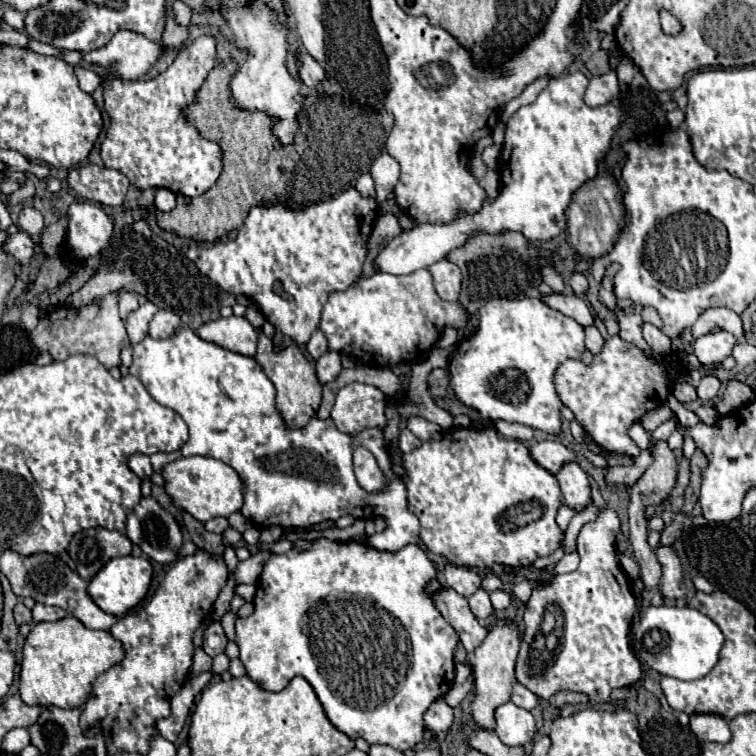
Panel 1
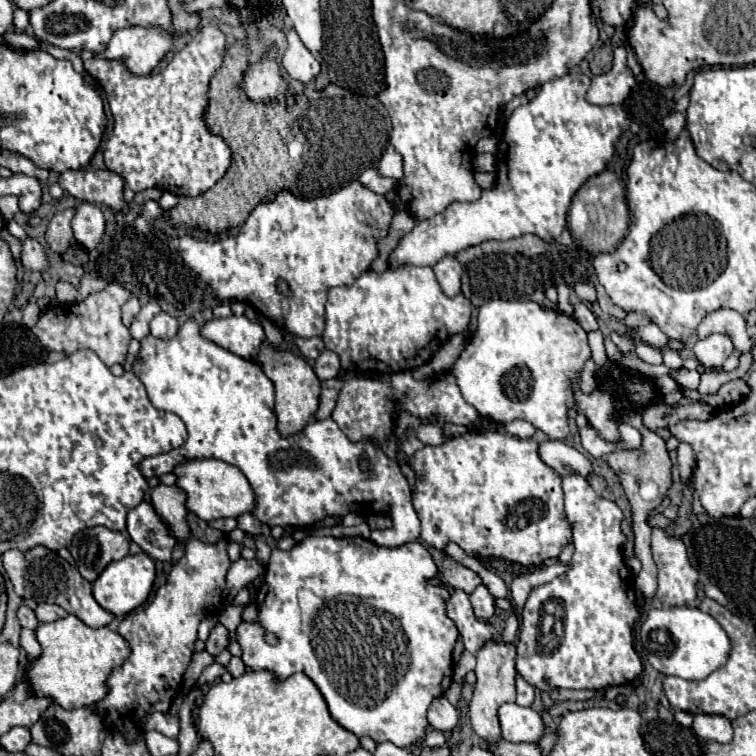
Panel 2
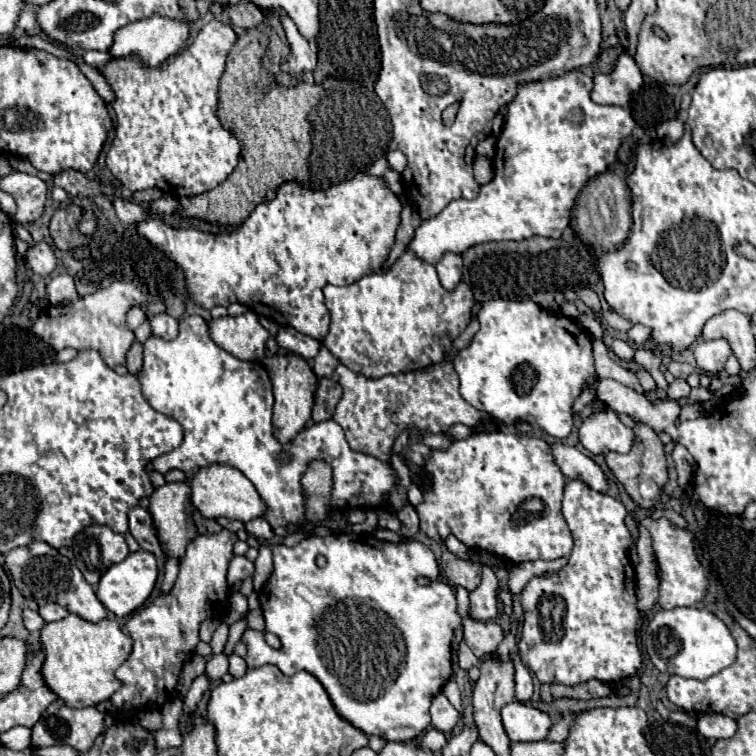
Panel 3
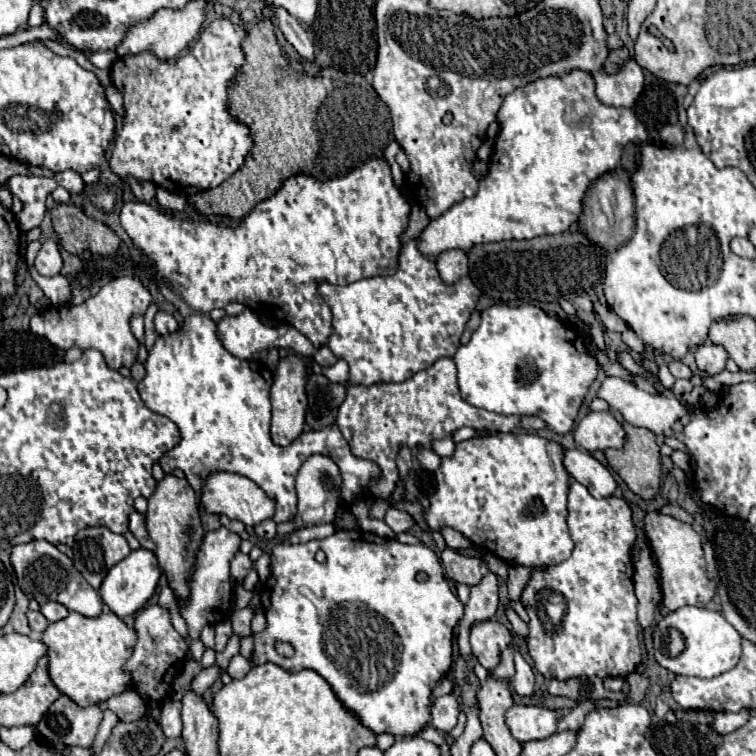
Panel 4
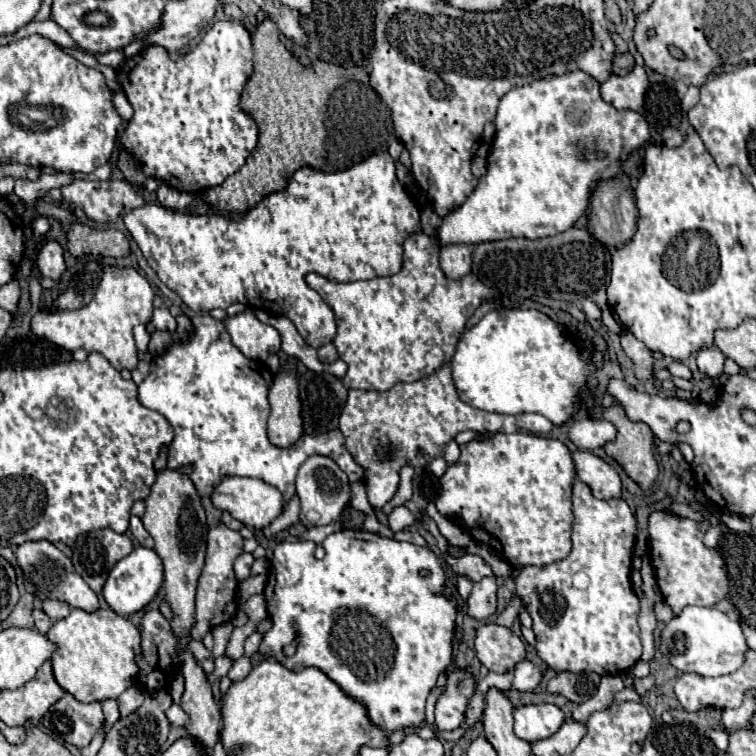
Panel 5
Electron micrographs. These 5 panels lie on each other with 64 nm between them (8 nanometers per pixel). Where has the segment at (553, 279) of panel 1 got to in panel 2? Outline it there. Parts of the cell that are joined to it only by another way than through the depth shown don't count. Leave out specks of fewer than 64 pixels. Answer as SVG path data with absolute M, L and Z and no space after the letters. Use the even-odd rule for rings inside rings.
M558 284L556 290L558 290L558 310L562 314L568 314L568 316L574 314L574 306L570 302L570 290L568 290L568 286L566 284Z

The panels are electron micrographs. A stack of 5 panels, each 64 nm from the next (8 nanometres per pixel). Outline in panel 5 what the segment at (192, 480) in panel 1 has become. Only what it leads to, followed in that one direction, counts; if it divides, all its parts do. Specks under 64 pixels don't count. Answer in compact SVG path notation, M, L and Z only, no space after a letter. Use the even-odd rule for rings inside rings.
M238 476L224 478L216 486L212 494L212 502L216 508L230 512L236 520L240 520L244 526L250 526L250 528L266 528L274 518L282 514L284 504L286 504L282 492L276 486L258 478L238 478Z

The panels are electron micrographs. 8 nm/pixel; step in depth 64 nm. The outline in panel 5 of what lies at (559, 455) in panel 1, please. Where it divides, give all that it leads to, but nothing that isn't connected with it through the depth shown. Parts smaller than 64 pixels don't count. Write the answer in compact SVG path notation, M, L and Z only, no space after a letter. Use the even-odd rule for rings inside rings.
M576 450L572 458L576 464L578 478L592 488L592 494L596 498L622 498L622 482L616 468L610 462L588 450Z

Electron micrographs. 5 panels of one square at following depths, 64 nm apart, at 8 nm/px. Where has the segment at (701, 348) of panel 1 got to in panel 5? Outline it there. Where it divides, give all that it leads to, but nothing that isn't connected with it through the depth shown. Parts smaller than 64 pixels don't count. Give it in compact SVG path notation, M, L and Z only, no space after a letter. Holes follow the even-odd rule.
M716 346L702 348L698 352L698 356L696 356L696 362L698 362L700 372L706 378L718 378L722 374L722 370L724 370L724 354Z

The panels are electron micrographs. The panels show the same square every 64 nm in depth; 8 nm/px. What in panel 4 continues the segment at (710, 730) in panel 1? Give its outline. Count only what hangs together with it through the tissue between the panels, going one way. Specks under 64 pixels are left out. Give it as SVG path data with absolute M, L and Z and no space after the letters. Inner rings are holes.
M744 708L744 712L718 712L712 728L716 728L718 732L732 732L742 728L750 716L752 716L752 710L748 708Z

